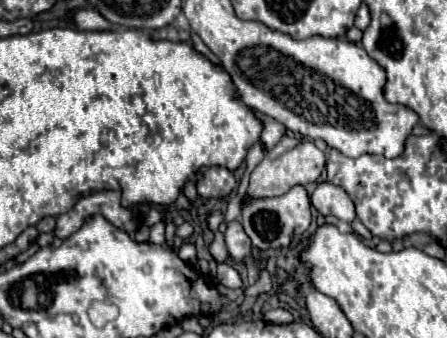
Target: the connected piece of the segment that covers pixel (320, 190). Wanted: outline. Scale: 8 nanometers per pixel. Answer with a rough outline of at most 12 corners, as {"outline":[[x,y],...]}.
{"outline":[[328,181],[310,199],[322,215],[348,223],[356,217],[350,195]]}

